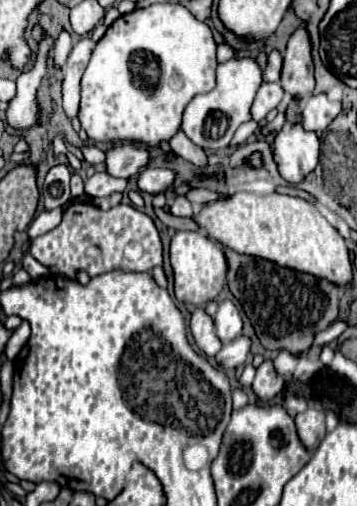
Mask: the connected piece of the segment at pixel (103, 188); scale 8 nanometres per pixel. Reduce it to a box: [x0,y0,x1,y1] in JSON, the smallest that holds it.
[85,172,127,198]

